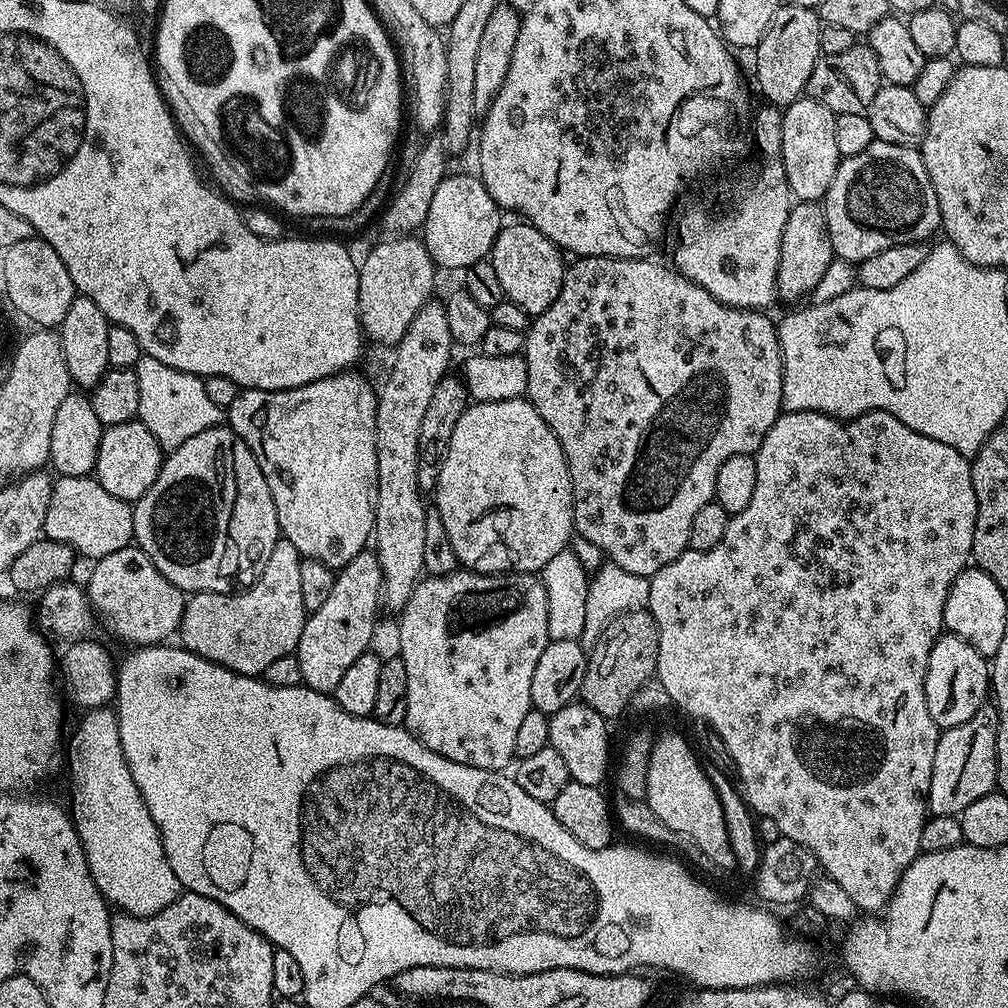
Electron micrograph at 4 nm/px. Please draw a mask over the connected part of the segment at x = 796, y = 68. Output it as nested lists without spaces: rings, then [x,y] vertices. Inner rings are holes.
[[[785,3],[774,14],[762,42],[754,50],[756,84],[769,105],[783,110],[805,95],[810,74],[822,55],[820,30],[822,21],[816,8],[790,6]]]

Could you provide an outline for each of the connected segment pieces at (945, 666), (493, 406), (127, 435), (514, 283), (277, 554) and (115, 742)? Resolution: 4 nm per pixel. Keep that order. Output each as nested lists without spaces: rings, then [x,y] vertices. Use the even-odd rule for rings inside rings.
[[[941,634],[930,650],[930,662],[924,679],[926,706],[930,706],[930,718],[942,730],[962,726],[976,713],[990,696],[990,664],[978,654],[970,642],[951,634]]]
[[[524,398],[469,403],[462,418],[458,418],[458,426],[454,426],[454,434],[450,434],[450,446],[442,462],[435,496],[434,510],[446,525],[446,534],[454,545],[456,563],[469,572],[539,573],[554,554],[569,547],[568,539],[574,536],[572,483],[564,451],[535,406]]]
[[[139,419],[122,422],[118,426],[104,428],[98,446],[94,478],[102,490],[114,494],[114,498],[135,502],[142,498],[142,494],[146,494],[146,490],[150,490],[150,486],[154,486],[154,478],[158,478],[164,458],[160,443]]]
[[[505,223],[494,242],[490,259],[504,291],[504,299],[522,306],[530,318],[540,316],[558,298],[564,281],[565,253],[532,224]]]
[[[276,541],[274,554],[266,562],[266,570],[251,588],[235,592],[198,592],[187,597],[184,613],[180,619],[178,640],[188,651],[198,654],[215,664],[226,666],[243,676],[263,677],[266,666],[283,656],[291,656],[302,638],[306,613],[302,602],[302,557],[290,541]]]
[[[108,706],[93,708],[85,711],[82,716],[80,725],[73,730],[72,737],[69,740],[67,737],[66,740],[68,768],[72,771],[70,815],[84,847],[94,886],[98,886],[98,890],[113,909],[130,916],[153,916],[179,898],[182,894],[180,883],[178,878],[174,878],[174,870],[170,870],[170,862],[166,862],[166,850],[162,850],[158,826],[154,818],[150,818],[150,810],[146,808],[146,802],[134,782],[134,774],[130,774],[130,766],[122,750],[120,724],[116,721],[115,711]]]

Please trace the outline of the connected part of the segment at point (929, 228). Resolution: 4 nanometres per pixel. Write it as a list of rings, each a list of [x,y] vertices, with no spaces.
[[[877,139],[873,140],[870,146],[866,146],[862,154],[841,159],[834,174],[834,182],[830,182],[830,190],[822,203],[833,253],[839,259],[849,262],[865,260],[890,246],[931,241],[931,236],[941,227],[938,198],[934,194],[930,174],[926,174],[926,166],[919,151],[915,147],[907,148]]]

